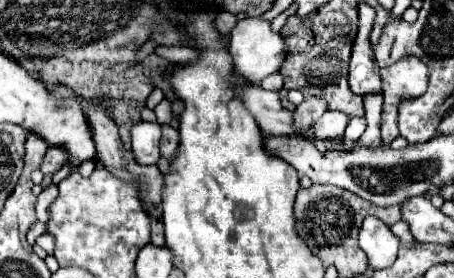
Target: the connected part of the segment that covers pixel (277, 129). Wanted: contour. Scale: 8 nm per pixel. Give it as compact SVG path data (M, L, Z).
M243 86L237 88L237 94L243 96L245 106L255 114L259 126L269 136L301 136L311 140L311 128L297 128L293 122L293 112L285 110L279 100L279 92L263 90L261 86Z

